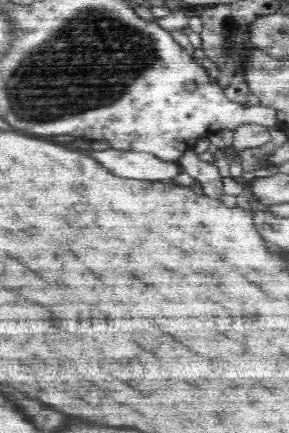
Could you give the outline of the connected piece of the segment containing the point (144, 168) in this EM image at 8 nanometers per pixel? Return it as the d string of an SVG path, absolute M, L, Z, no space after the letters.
M113 148L91 152L101 164L115 174L147 181L168 181L178 176L182 169L175 161L166 161L150 153L117 151Z

